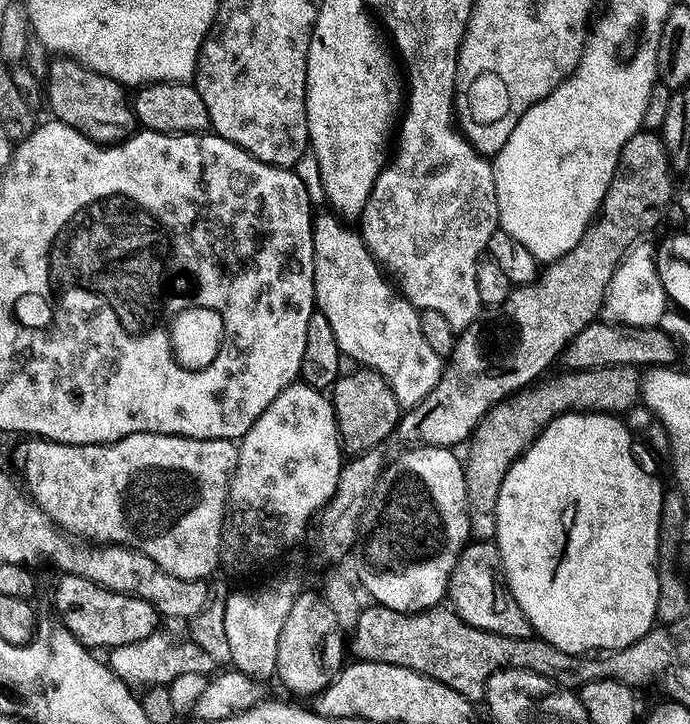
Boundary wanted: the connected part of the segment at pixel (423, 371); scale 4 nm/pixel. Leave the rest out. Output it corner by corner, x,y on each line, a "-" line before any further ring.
317,215
312,222
316,255
316,307
326,318
326,322
330,322
341,353
347,359
349,356
350,359
357,360
357,365
365,369
377,371
393,388
394,395
404,410
416,408
432,393
434,386
438,386
444,373
445,361
434,354
430,342
426,342
426,334
422,334
421,309
412,305
389,279
385,269
364,243
363,235
357,229
355,232
352,229
354,227
345,223
340,216
329,215

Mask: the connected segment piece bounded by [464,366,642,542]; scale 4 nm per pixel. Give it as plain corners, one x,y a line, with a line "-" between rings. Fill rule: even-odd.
614,366
613,368
591,368
581,372
564,370
561,373
561,376
549,375
543,382
502,401
477,426
476,432
467,445
468,460
466,456
464,477
468,487
468,507
475,535
481,541
491,541
496,535
498,498
506,474
531,448
533,441
547,428
550,421
568,412
626,414
631,408
641,403
642,372
640,368

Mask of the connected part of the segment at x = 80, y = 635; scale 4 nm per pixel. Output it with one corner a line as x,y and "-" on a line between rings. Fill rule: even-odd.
64,576
61,581
56,588
56,608
60,611
61,622
64,623
61,625
85,648
113,650
142,642
158,632
158,613
154,606
150,606
150,602
140,600
137,596
111,592
86,578

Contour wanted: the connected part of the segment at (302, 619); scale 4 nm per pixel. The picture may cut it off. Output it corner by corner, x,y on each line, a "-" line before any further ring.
301,591
294,602
290,616
282,627
281,641
278,642
278,660
275,675
296,696
315,698
334,683
346,667
346,635
339,628
325,598
319,591

